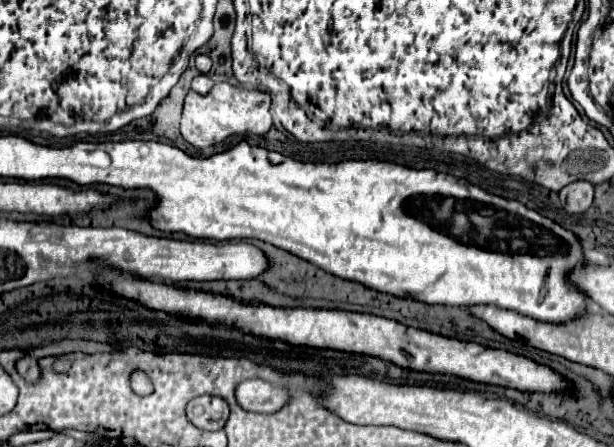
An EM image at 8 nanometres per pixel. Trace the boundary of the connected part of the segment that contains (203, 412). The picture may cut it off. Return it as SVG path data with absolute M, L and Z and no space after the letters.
M198 396L186 406L188 420L202 430L222 430L228 414L228 404L220 396Z

